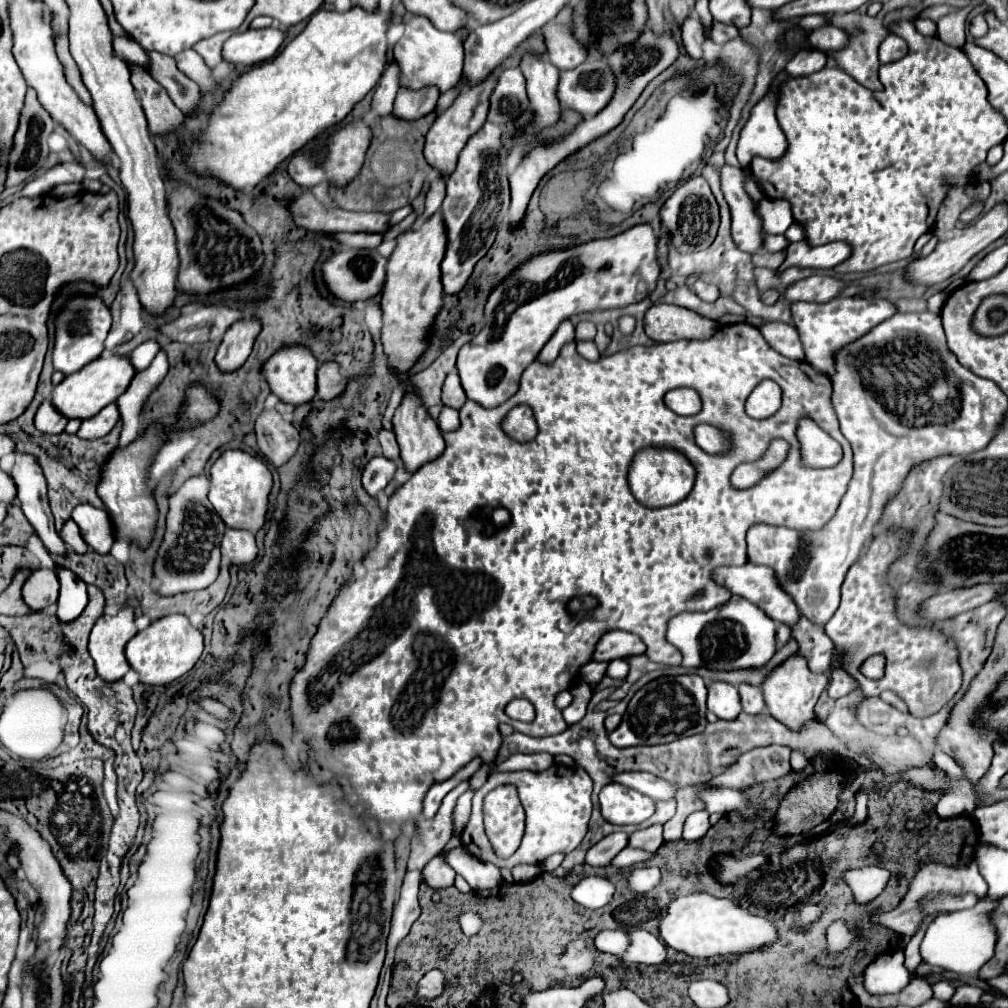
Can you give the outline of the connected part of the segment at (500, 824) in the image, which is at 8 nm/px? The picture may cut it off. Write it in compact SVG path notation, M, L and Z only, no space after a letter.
M487 795L485 805L485 829L495 852L511 857L523 839L525 813L519 795Z

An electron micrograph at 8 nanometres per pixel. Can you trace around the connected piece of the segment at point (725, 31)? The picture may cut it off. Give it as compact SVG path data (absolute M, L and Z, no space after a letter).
M713 23L713 29L711 29L711 39L713 43L717 45L723 45L731 39L739 37L739 31L733 27L733 25L719 25L719 23Z

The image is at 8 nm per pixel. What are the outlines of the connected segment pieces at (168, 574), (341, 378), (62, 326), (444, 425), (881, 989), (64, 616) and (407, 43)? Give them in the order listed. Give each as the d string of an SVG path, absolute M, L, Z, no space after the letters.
M197 475L187 479L169 499L167 531L155 559L155 577L161 581L159 595L175 595L209 587L219 573L219 543L225 531L223 519L207 499L209 479Z
M327 361L317 371L317 397L323 401L335 399L343 393L347 383L347 375L341 371L341 367L333 361Z
M75 295L71 297L63 309L55 317L55 349L53 349L53 365L57 371L71 375L85 367L89 361L97 359L103 351L103 341L111 329L111 309L103 303L101 297Z
M445 405L441 409L441 413L439 413L437 423L439 423L439 429L441 431L453 431L453 429L457 429L459 427L459 411Z
M903 951L879 955L863 973L863 985L873 995L899 993L911 981L903 963Z
M55 565L53 569L61 583L59 601L57 601L57 607L59 607L57 617L61 621L73 621L75 617L79 617L79 613L87 605L87 587L73 571L69 571L61 565Z
M411 15L411 19L407 19L405 33L393 47L393 57L401 67L403 85L411 85L411 89L435 85L441 93L445 93L463 73L463 41L455 33L439 31L427 17L421 15Z

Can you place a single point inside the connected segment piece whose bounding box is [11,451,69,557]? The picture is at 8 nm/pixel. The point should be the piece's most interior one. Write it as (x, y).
(31, 486)

